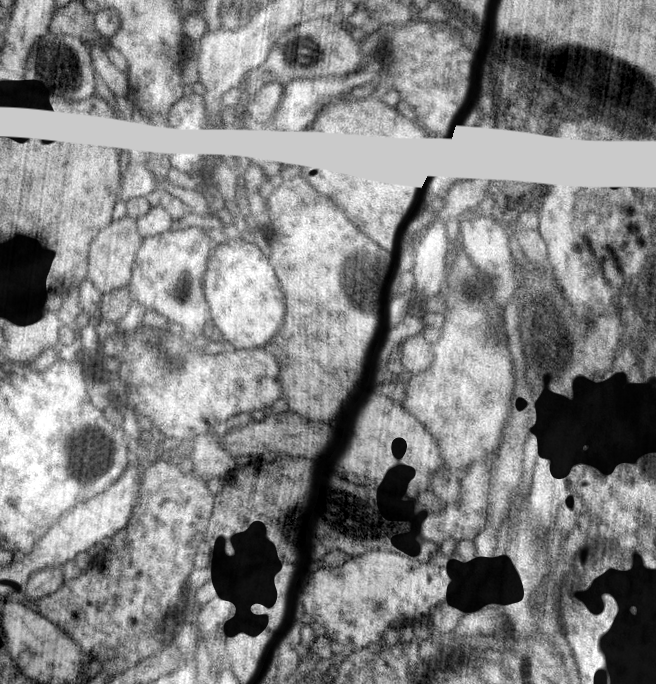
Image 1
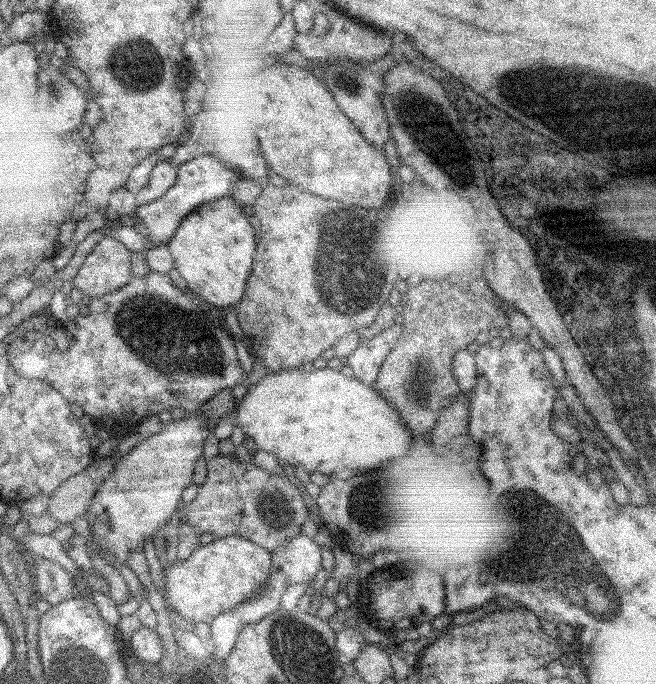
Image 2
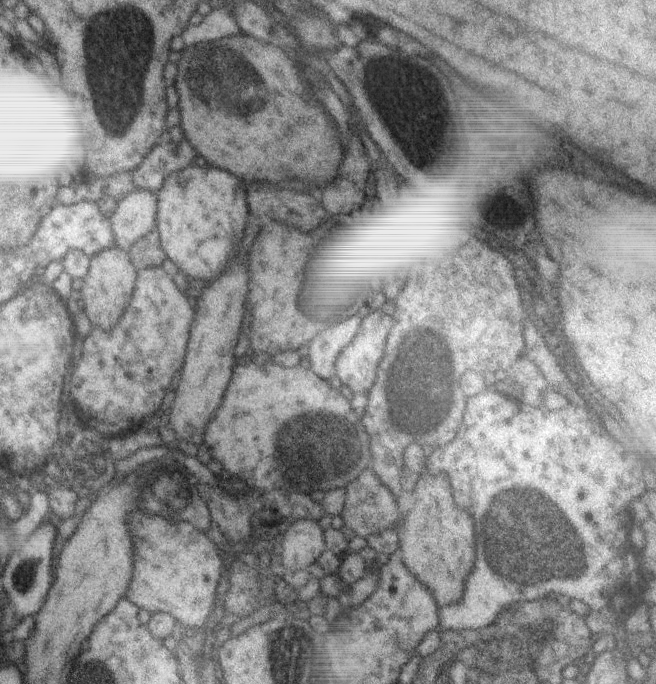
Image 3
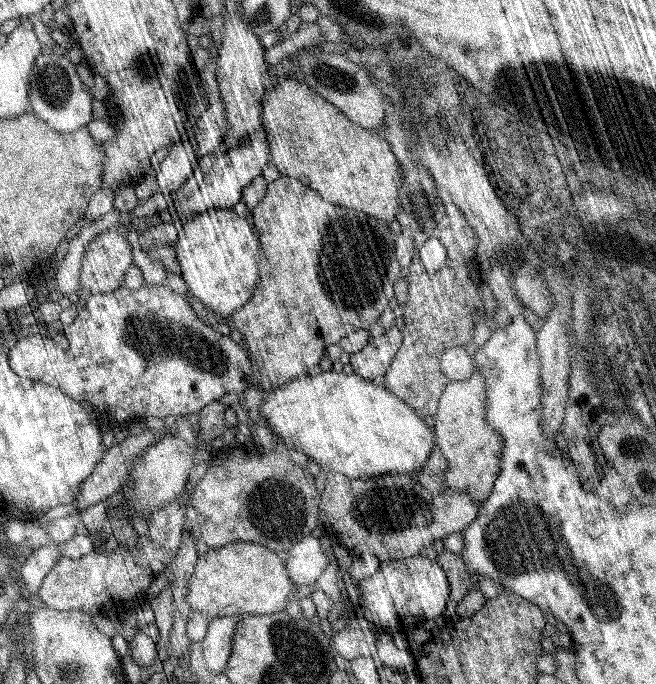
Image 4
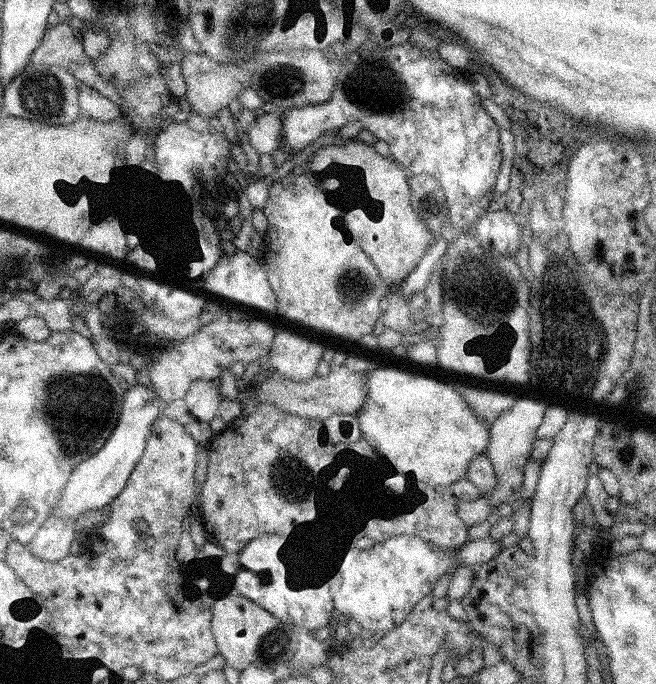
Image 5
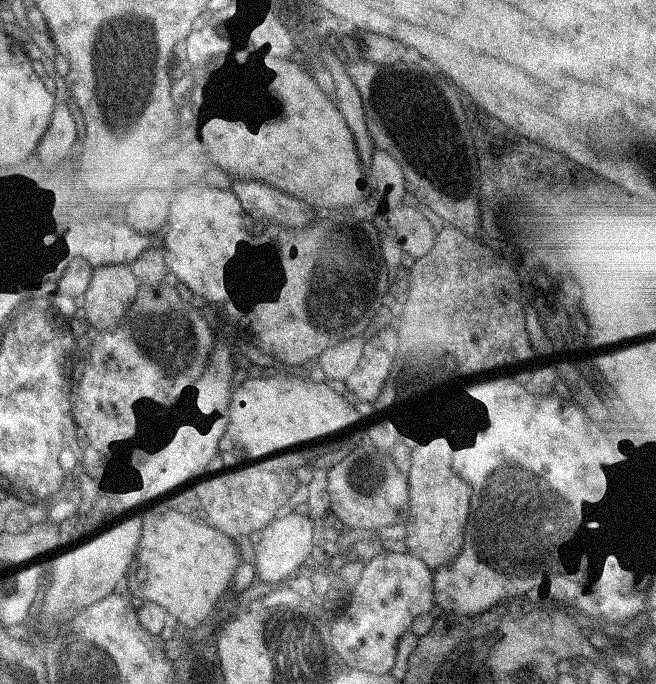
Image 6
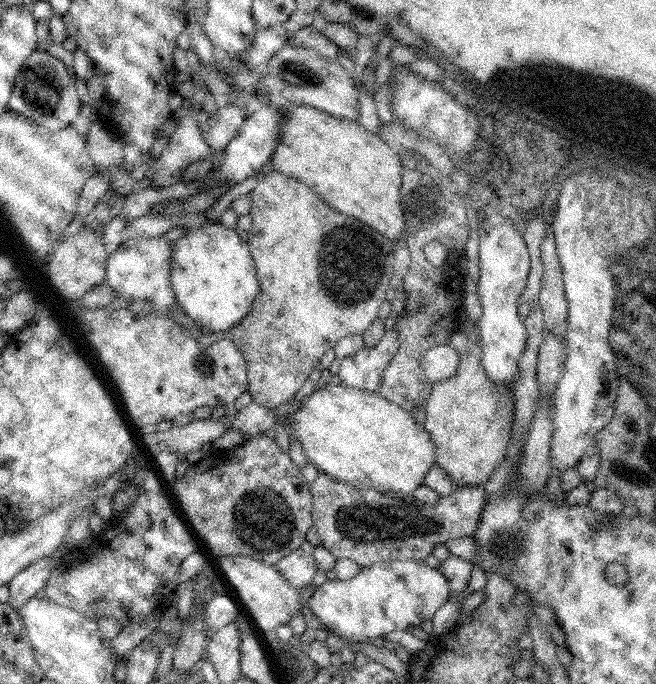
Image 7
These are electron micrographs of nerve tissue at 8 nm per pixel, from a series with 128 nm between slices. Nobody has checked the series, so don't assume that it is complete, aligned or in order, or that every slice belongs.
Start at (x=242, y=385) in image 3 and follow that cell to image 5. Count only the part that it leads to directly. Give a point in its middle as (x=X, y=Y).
(x=421, y=429)

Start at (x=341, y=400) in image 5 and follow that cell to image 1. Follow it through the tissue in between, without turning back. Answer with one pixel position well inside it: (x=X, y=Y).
(x=290, y=435)

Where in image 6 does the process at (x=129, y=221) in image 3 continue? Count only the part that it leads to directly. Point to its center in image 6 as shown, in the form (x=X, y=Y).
(x=149, y=211)

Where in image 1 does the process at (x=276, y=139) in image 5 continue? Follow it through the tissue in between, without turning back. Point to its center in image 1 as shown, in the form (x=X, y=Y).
(x=262, y=107)

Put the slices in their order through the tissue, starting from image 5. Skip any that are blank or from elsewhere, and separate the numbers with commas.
5, 1, 7, 4, 2, 6, 3

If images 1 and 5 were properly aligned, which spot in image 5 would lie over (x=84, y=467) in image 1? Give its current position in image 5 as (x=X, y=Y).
(x=82, y=424)

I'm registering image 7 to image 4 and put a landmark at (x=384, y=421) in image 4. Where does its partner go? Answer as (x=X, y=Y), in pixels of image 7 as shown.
(x=370, y=429)

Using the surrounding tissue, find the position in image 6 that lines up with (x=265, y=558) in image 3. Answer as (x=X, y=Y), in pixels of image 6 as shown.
(x=260, y=546)

